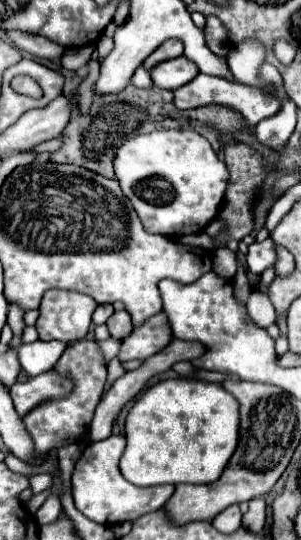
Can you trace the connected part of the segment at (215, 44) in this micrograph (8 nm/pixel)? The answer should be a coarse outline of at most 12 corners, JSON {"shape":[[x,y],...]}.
{"shape":[[215,16],[206,18],[204,27],[208,47],[226,57],[229,51],[227,29]]}

